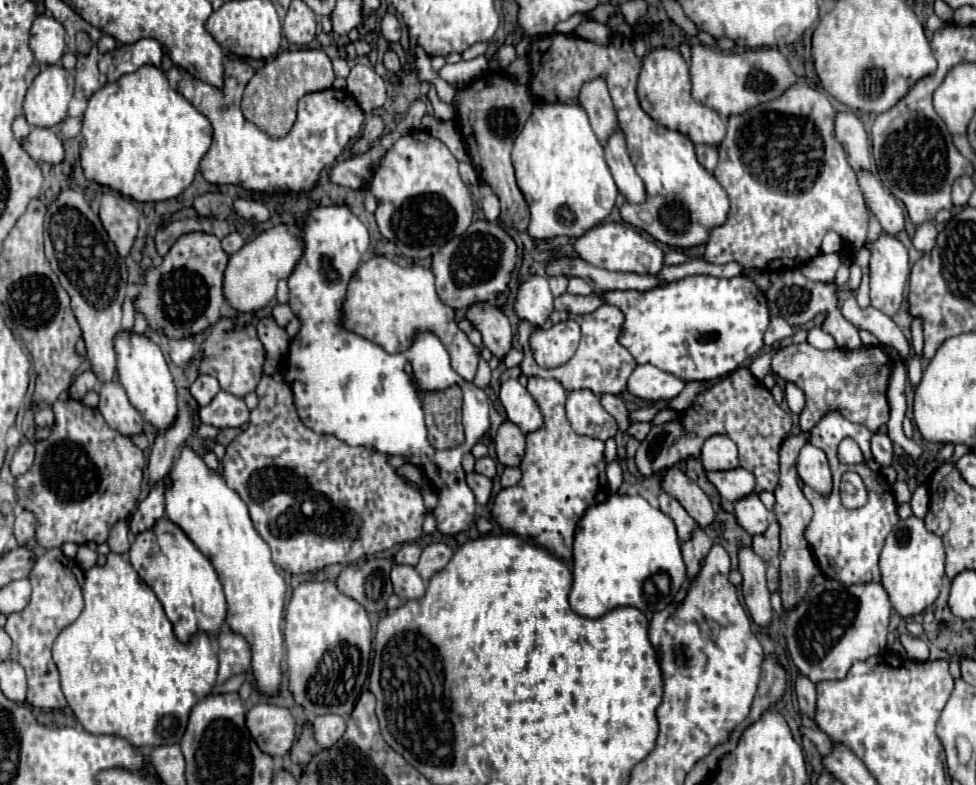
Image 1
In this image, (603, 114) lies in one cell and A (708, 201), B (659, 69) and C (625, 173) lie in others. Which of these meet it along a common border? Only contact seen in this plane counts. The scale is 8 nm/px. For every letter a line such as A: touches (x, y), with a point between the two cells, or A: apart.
A: touches (608, 92)
B: apart
C: touches (608, 136)

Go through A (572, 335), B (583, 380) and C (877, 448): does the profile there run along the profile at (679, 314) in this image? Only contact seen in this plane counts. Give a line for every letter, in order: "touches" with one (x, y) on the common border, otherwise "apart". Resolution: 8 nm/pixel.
A: apart
B: touches (620, 331)
C: apart

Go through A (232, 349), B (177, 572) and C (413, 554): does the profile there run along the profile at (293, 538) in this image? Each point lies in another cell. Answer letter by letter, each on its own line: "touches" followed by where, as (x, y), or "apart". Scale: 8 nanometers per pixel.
A: touches (258, 383)
B: apart
C: touches (406, 542)

